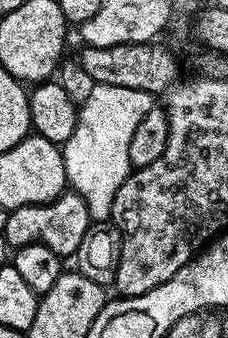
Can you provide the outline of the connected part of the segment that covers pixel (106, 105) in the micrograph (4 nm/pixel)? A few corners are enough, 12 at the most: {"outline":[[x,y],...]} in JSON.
{"outline":[[102,83],[61,147],[90,220],[112,216],[150,92]]}

